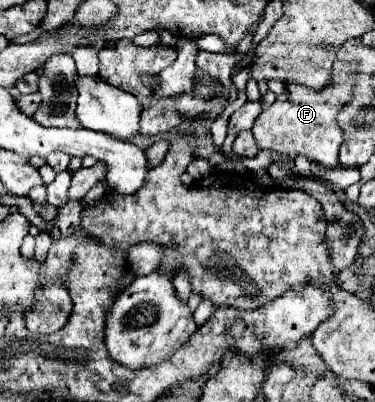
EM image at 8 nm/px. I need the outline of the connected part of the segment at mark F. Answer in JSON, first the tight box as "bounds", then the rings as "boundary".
{"bounds":[252,73,358,165],"boundary":[[[348,73],[340,83],[332,83],[326,91],[312,91],[306,85],[290,83],[284,93],[276,97],[276,101],[260,113],[256,119],[252,133],[260,145],[260,149],[270,149],[278,157],[294,159],[296,155],[304,155],[310,161],[322,165],[338,165],[338,149],[342,145],[342,129],[336,121],[338,113],[344,109],[346,101],[354,95],[352,81],[358,79],[358,73]]]}

